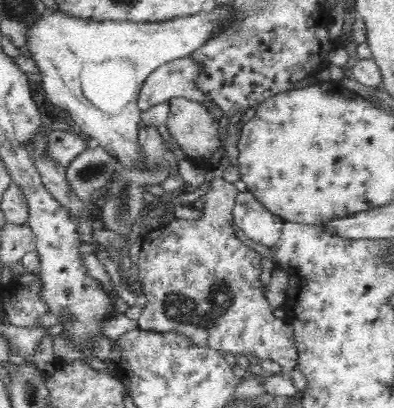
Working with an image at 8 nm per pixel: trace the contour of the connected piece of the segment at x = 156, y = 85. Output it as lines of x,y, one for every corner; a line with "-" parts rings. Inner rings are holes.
192,55
156,68
156,71
142,83
137,105
140,110
146,112
150,107
172,98
184,97
202,103
216,119
220,120
224,115
222,108
212,99
208,99
202,89
196,87
196,77
204,70
201,63
197,62

